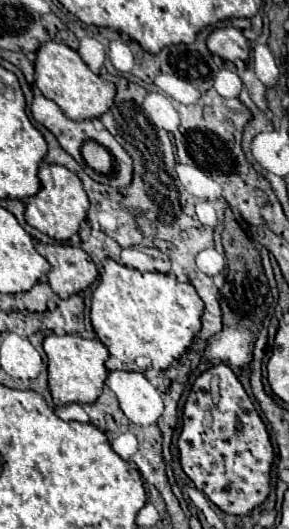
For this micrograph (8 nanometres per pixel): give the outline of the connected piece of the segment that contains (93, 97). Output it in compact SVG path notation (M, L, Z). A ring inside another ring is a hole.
M48 41L36 51L36 61L34 61L34 79L36 87L42 91L44 97L52 99L62 113L72 119L72 121L82 121L82 119L96 119L108 107L112 105L116 87L112 81L104 81L96 73L90 71L90 67L80 59L80 55L70 49L64 43Z

